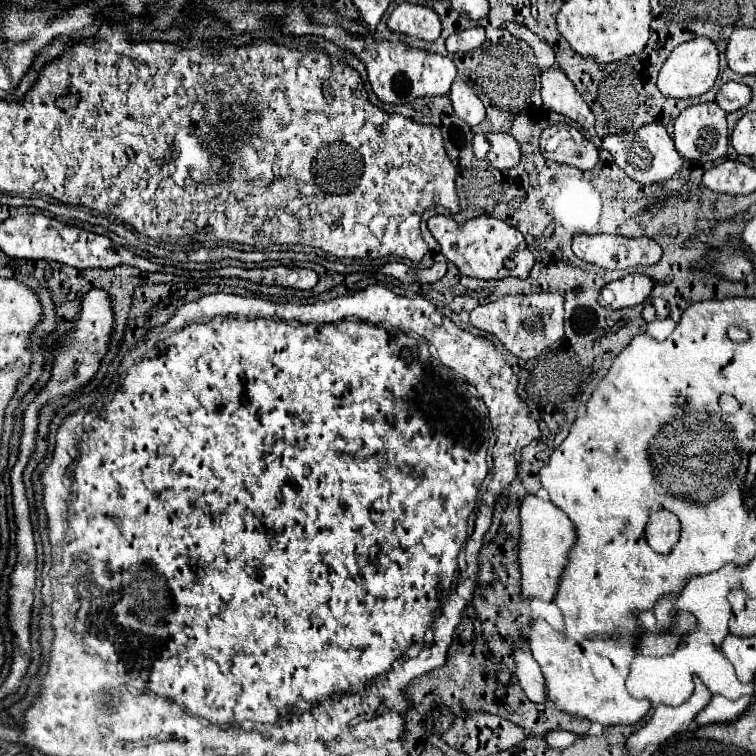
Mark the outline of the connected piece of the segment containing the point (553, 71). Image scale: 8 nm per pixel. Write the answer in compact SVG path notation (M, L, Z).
M557 64L541 74L541 96L543 102L551 102L547 104L547 108L551 106L553 112L575 120L585 130L589 130L595 124L591 108Z

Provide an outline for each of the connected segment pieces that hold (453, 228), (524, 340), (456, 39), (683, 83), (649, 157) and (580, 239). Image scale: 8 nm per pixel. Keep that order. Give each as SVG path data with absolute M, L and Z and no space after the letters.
M437 214L427 220L427 226L429 226L433 238L439 242L443 256L449 262L453 262L465 276L481 278L481 280L503 278L503 260L507 260L507 258L511 258L511 260L517 258L515 260L517 266L513 270L509 270L507 276L515 276L515 278L529 276L529 270L533 266L533 256L529 254L523 234L515 226L511 226L499 218L477 216L477 218L471 218L471 220L459 224L451 216Z
M559 292L505 296L497 302L477 306L471 312L469 322L479 330L495 334L501 340L501 344L517 358L529 360L563 336L563 296Z
M473 26L469 30L457 32L447 38L447 52L467 52L485 42L485 28L483 26Z
M697 36L689 42L679 44L677 48L671 50L669 58L665 60L661 72L659 72L659 80L657 86L665 96L671 98L689 98L689 96L701 96L703 92L707 92L719 74L719 50L717 44L705 36Z
M659 122L645 124L635 132L607 134L607 136L603 136L603 148L613 156L617 166L621 166L629 174L629 178L633 178L641 184L663 182L663 180L671 178L683 164L683 158L677 152L671 136L667 134L665 126L659 124Z
M579 234L573 238L573 252L591 264L607 270L651 266L661 258L661 246L647 238L627 238L617 234Z

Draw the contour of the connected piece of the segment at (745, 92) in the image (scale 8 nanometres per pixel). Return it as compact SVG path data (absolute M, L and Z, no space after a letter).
M725 82L717 92L715 102L725 112L735 112L739 108L745 108L751 102L751 88L743 82Z

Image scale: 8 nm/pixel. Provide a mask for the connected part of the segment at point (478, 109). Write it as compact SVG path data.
M457 78L451 86L449 98L453 102L453 110L459 114L459 118L463 118L469 126L477 126L483 122L485 118L485 106L483 102L477 98L477 94L473 92L473 88L469 84L465 84L461 78Z

